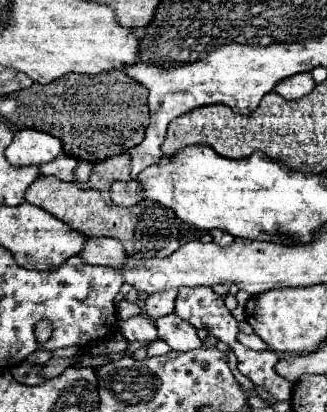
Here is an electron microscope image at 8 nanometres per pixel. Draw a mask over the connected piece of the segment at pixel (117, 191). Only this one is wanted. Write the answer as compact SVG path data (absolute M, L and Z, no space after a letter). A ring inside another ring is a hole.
M112 181L112 187L110 187L110 197L112 197L112 203L114 205L136 205L140 201L138 197L138 191L140 191L140 183L138 181Z

